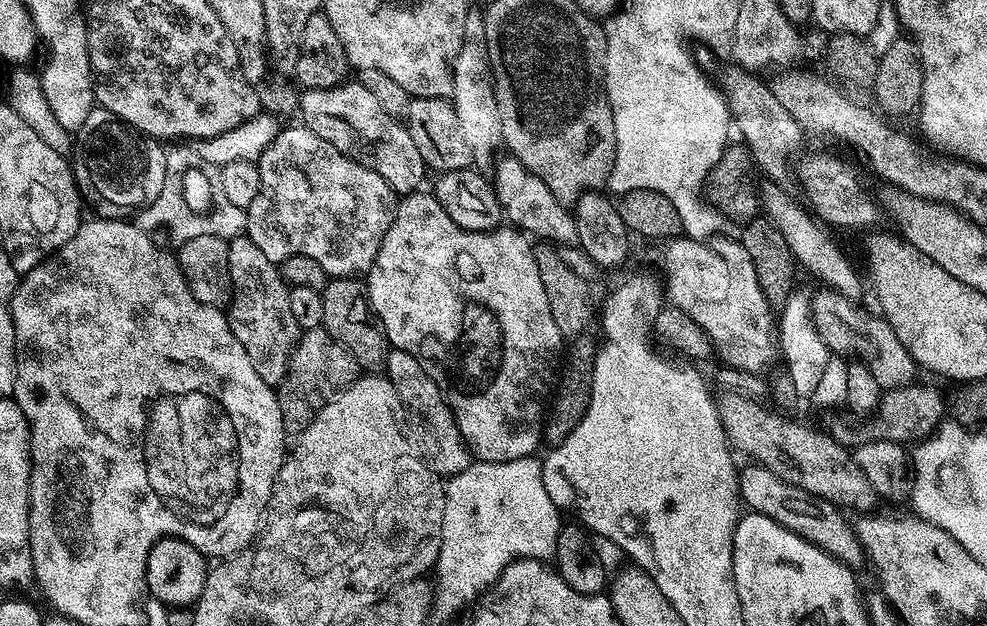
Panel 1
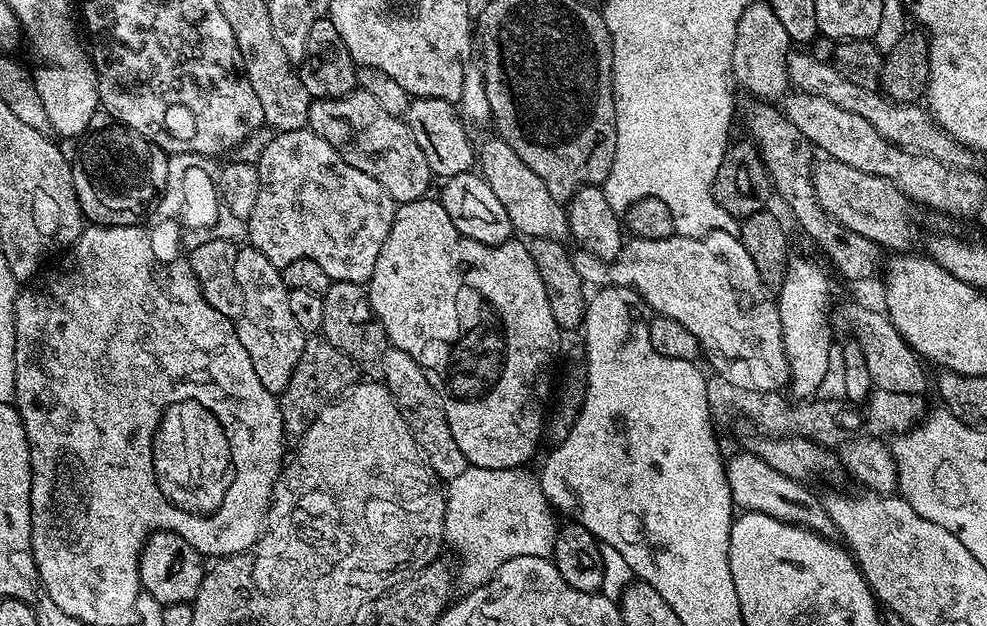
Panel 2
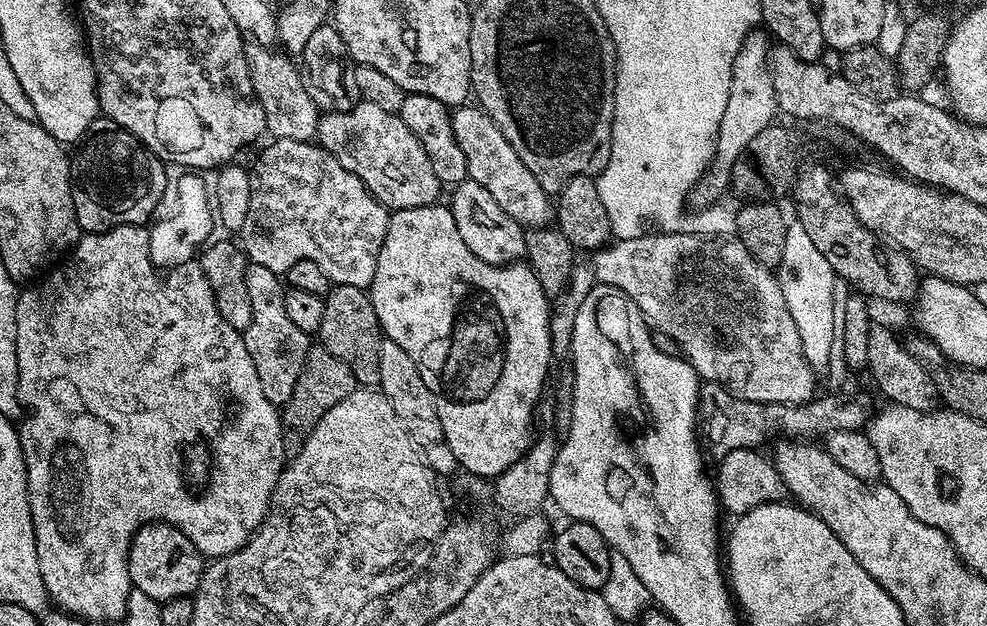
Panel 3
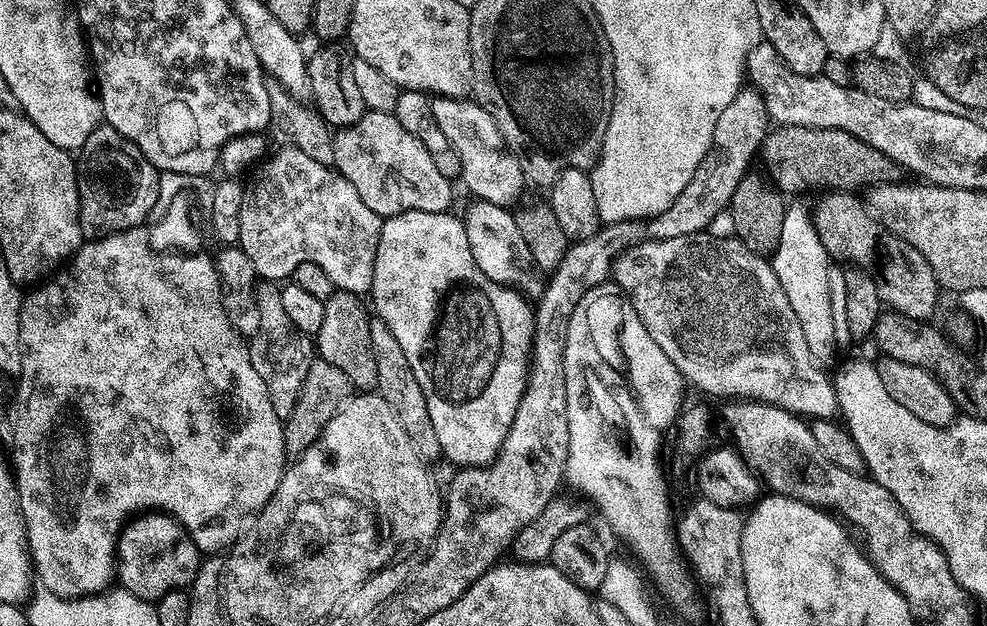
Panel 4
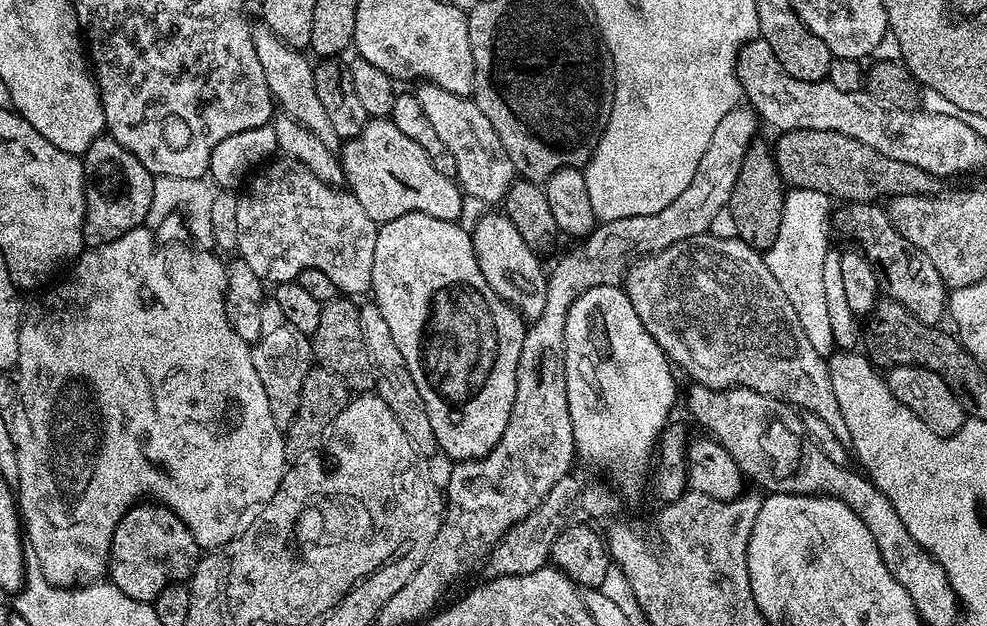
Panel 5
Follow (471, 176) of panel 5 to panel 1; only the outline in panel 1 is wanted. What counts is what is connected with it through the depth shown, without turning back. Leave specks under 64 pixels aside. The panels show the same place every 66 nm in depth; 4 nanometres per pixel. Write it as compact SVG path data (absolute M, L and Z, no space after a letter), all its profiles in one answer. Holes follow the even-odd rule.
M506 156L500 163L497 163L494 173L496 172L496 178L493 177L492 185L496 190L496 199L500 203L501 211L507 218L507 221L516 227L519 231L530 235L531 237L542 238L545 243L565 248L579 247L580 239L578 238L577 224L575 215L568 209L567 205L554 197L554 194L550 192L550 188L546 186L540 178L534 174L530 174L528 170L520 162L511 156Z

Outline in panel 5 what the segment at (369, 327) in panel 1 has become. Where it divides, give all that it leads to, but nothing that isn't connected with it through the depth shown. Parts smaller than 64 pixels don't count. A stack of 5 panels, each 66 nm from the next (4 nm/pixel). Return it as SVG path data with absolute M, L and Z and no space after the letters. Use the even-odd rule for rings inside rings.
M337 298L323 305L318 328L314 330L310 339L312 354L319 367L338 374L338 378L342 378L344 385L353 393L368 394L375 389L376 371L374 362L366 350L366 342L362 336L360 309L355 299Z

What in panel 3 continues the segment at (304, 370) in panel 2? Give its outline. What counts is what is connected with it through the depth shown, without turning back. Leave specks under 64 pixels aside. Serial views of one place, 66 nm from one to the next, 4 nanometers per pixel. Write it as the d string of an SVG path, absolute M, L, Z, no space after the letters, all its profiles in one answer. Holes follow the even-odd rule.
M322 346L309 347L302 374L298 374L298 386L294 386L290 402L282 408L282 423L287 429L284 433L285 457L296 456L300 447L304 445L305 433L318 423L322 414L330 410L330 406L338 406L338 402L342 402L342 398L356 391L357 387L354 374L350 374L350 366L346 366L346 362L334 358L334 354L330 354Z

